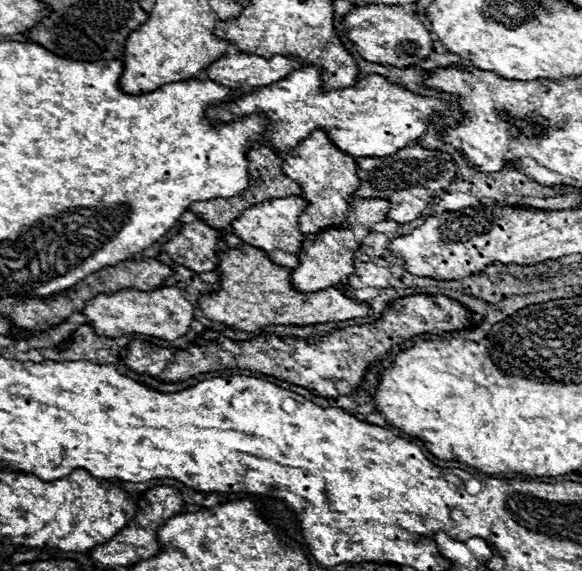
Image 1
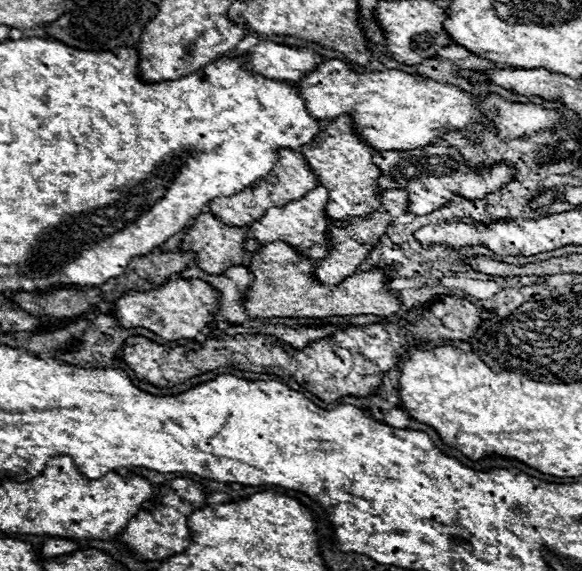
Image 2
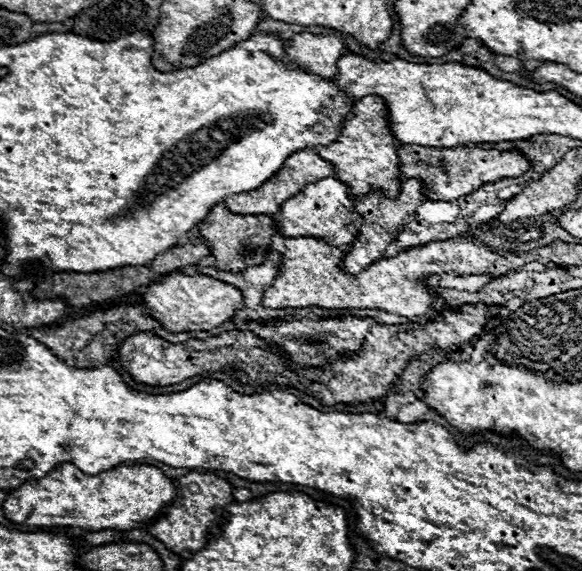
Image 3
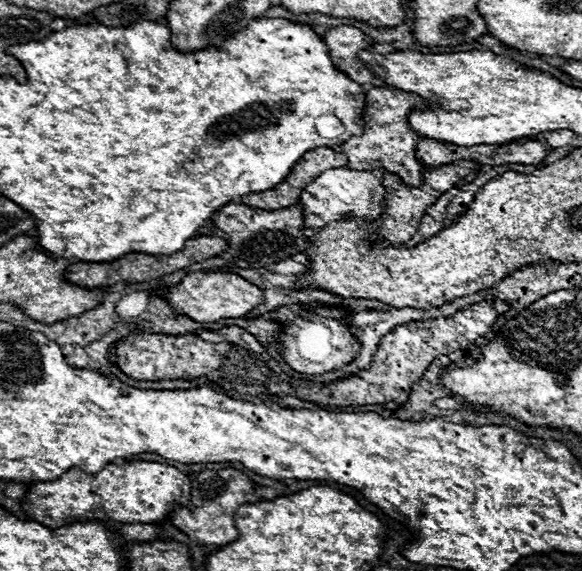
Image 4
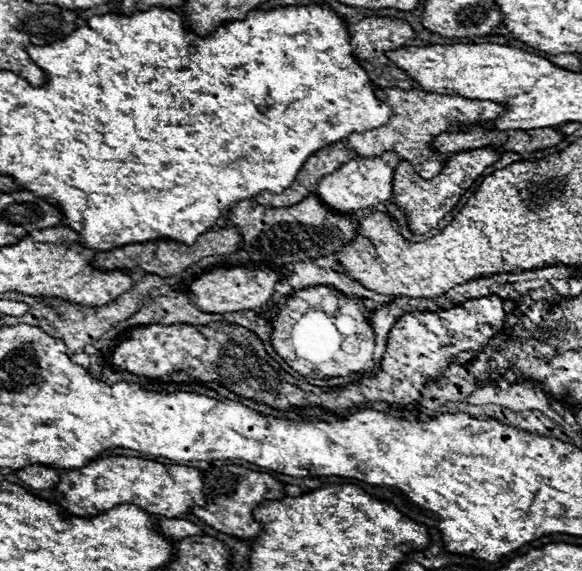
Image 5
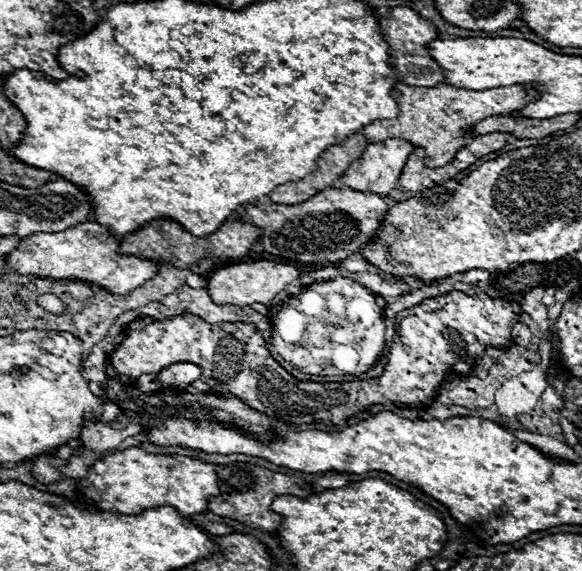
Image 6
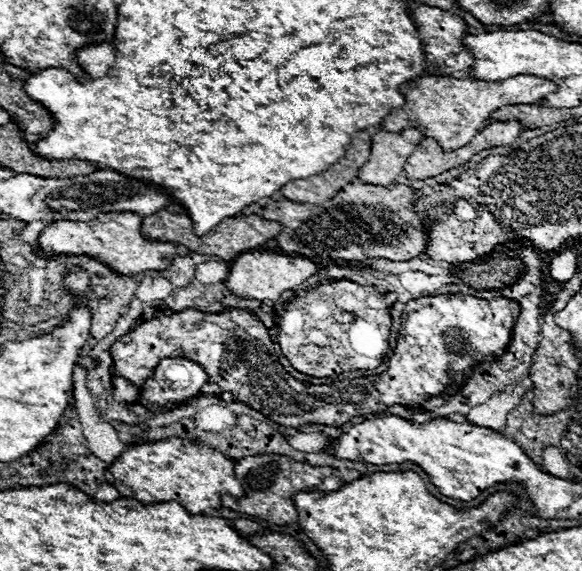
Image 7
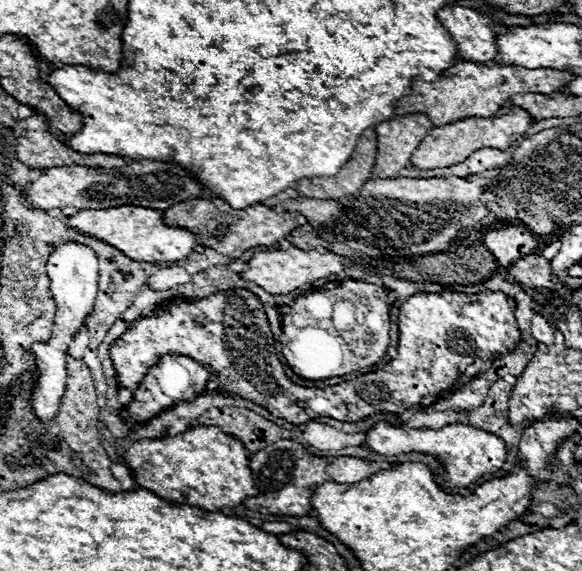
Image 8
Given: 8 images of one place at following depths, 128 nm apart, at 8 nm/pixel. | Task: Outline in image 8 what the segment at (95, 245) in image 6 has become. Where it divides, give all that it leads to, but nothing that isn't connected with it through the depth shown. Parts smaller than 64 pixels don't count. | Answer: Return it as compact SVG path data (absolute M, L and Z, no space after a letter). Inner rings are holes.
M122 206L122 208L108 208L108 210L90 210L90 212L76 212L68 218L68 228L78 230L80 234L88 234L92 238L98 238L114 248L118 248L122 254L136 262L150 262L150 264L162 264L162 262L178 262L186 258L190 252L194 252L196 238L192 232L182 228L168 228L162 222L162 212L152 208L136 208L136 206Z

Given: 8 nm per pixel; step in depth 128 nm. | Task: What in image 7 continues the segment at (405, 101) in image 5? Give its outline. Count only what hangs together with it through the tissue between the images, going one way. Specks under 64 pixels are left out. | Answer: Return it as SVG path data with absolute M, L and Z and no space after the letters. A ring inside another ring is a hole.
M420 76L408 80L400 86L404 94L404 106L390 112L382 120L382 130L402 132L406 128L418 128L426 138L434 138L442 150L456 150L468 144L476 132L480 132L490 118L490 114L502 106L510 104L534 104L546 94L556 92L556 84L542 80L538 76L516 76L504 82L482 82L472 78L452 78L452 76Z

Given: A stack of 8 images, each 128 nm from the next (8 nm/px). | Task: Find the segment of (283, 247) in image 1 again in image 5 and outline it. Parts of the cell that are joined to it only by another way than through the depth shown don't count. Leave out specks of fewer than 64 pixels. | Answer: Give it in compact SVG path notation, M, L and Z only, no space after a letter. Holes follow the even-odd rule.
M386 152L386 156L376 156L370 160L350 160L350 164L344 164L342 168L338 168L338 172L324 176L318 182L316 188L316 196L320 198L320 202L332 210L332 212L340 212L340 214L352 214L352 212L364 212L366 208L384 204L392 198L392 176L394 176L394 168L398 166L398 156L394 156L394 152Z

